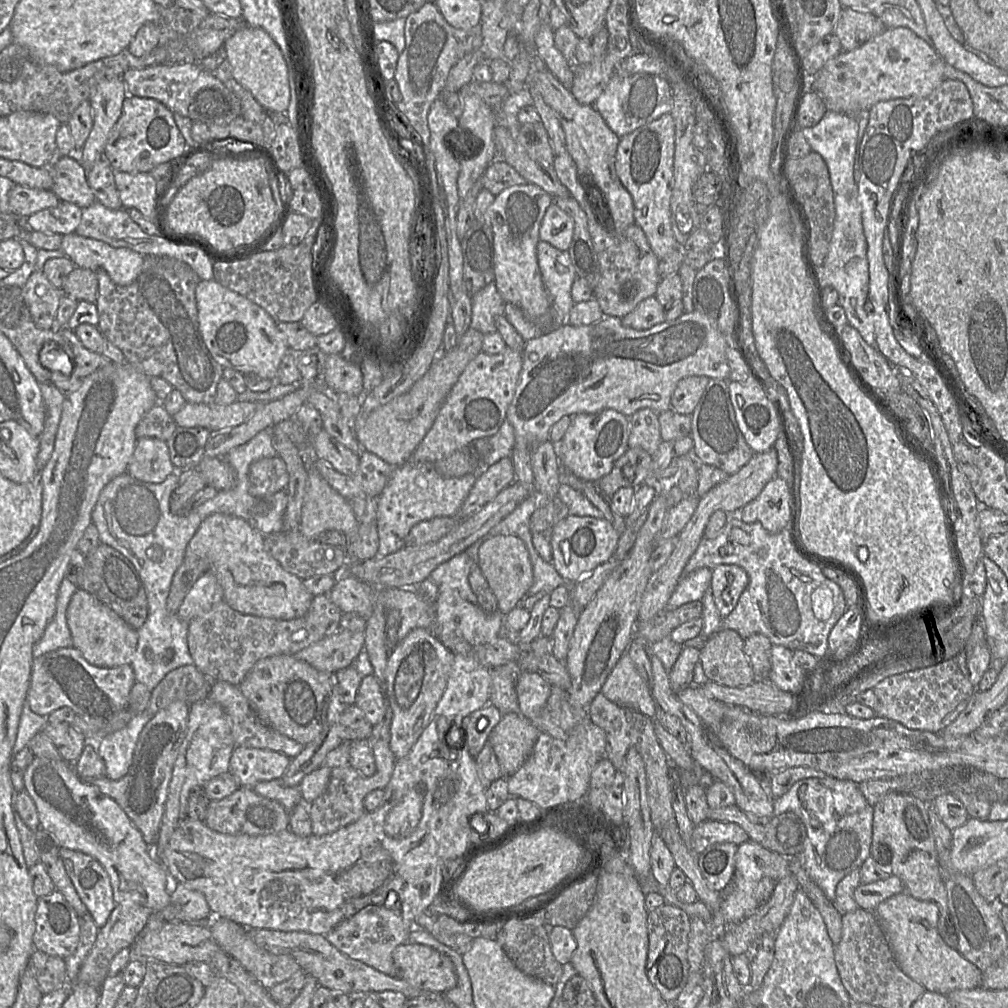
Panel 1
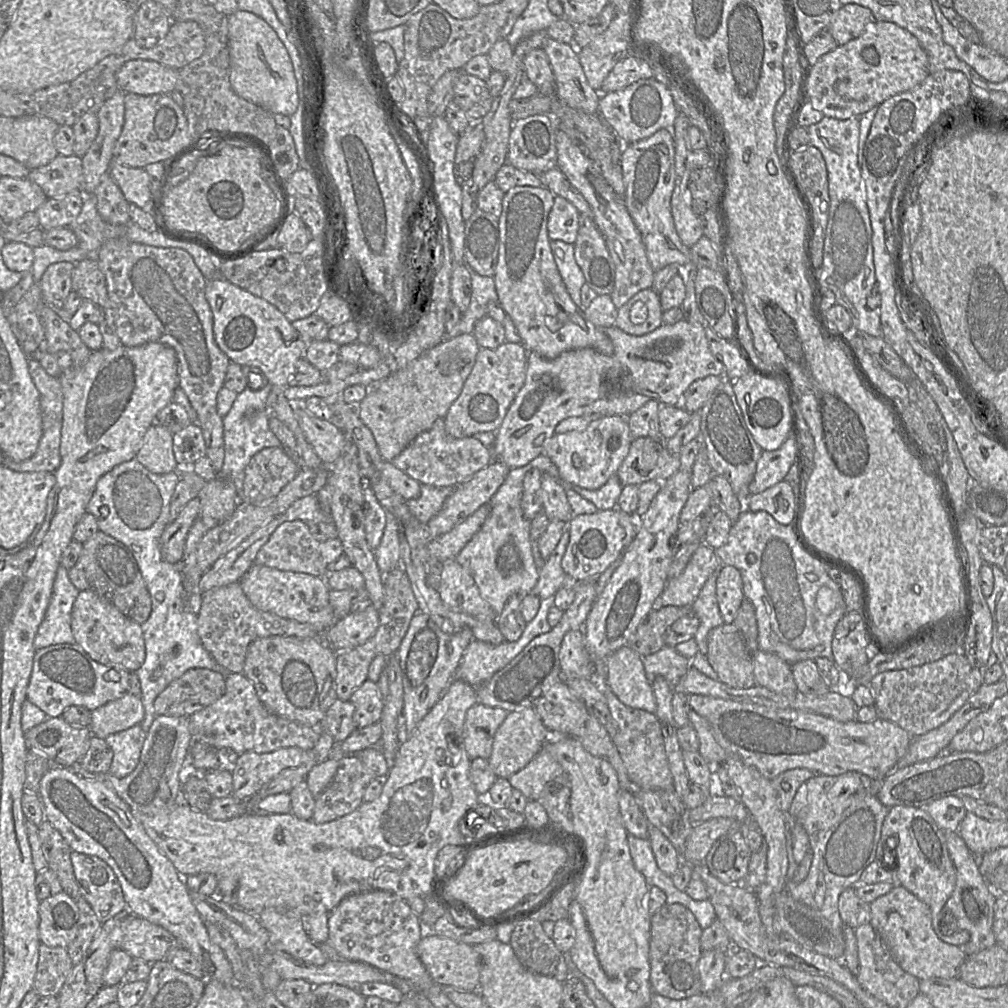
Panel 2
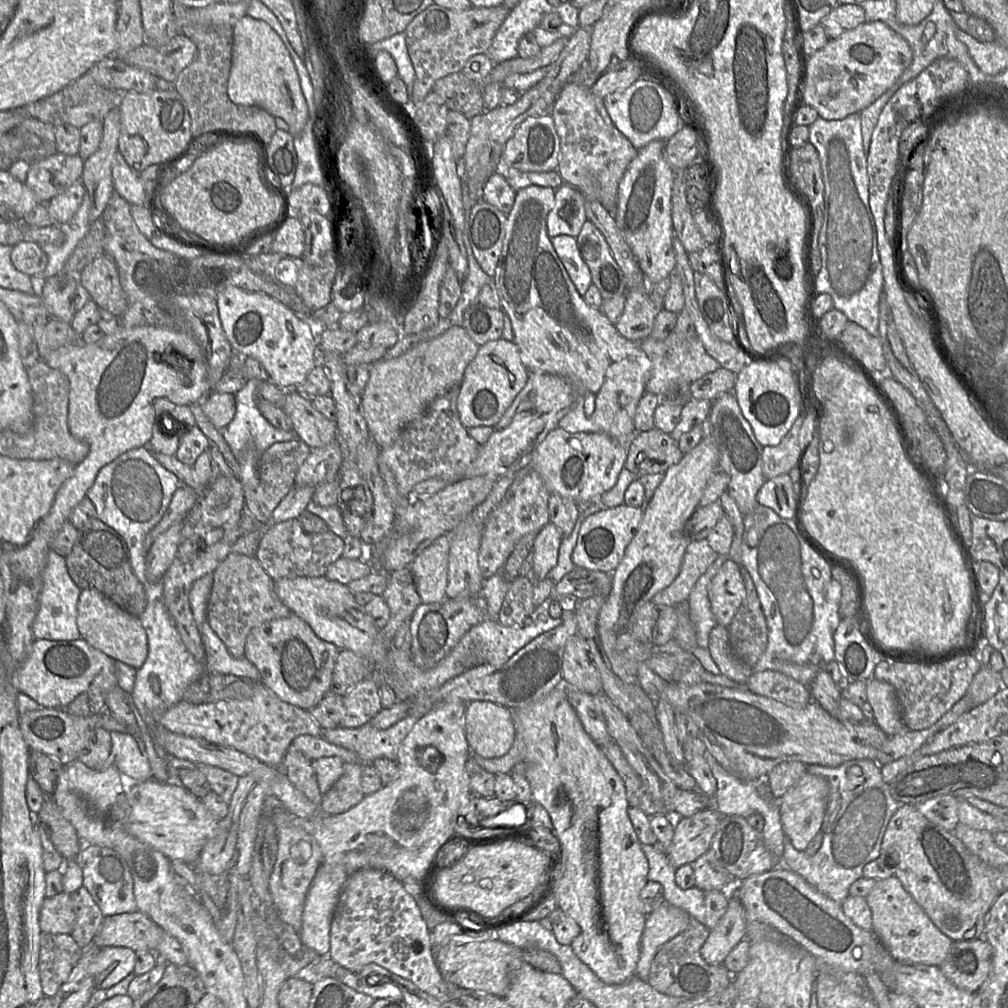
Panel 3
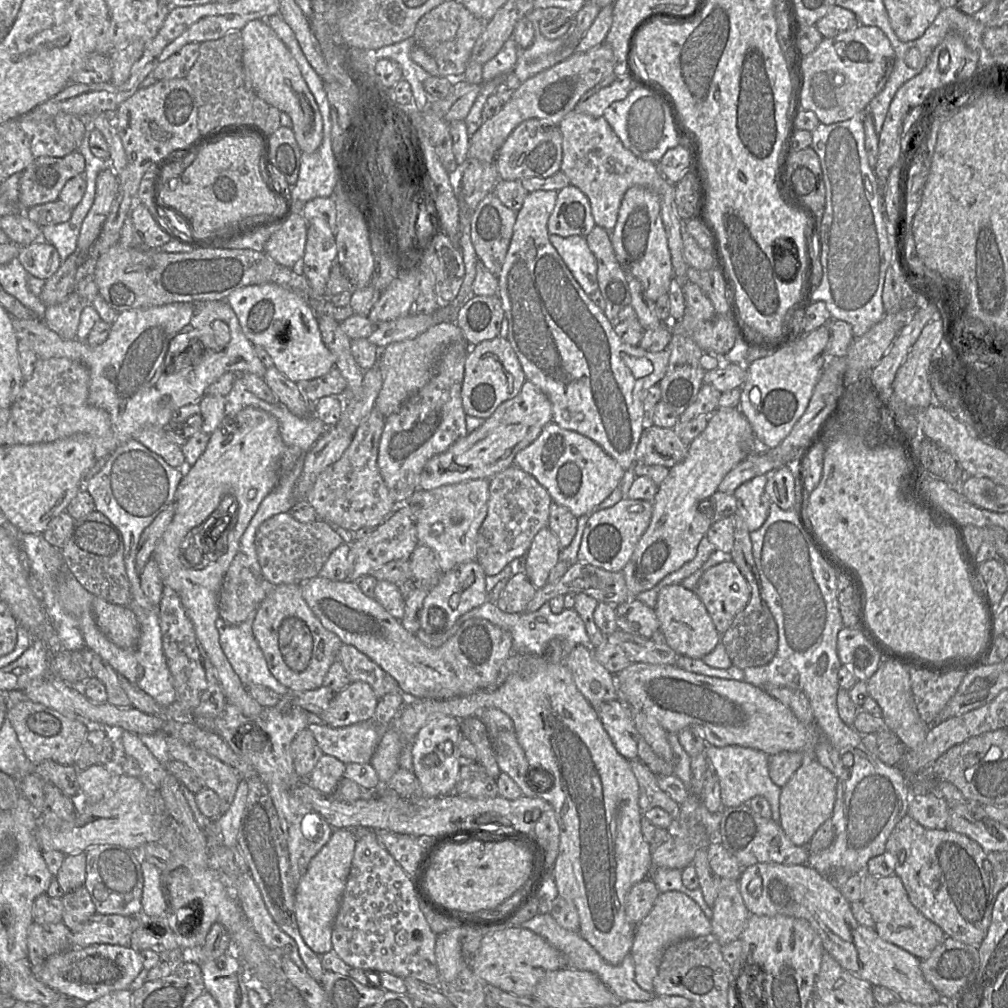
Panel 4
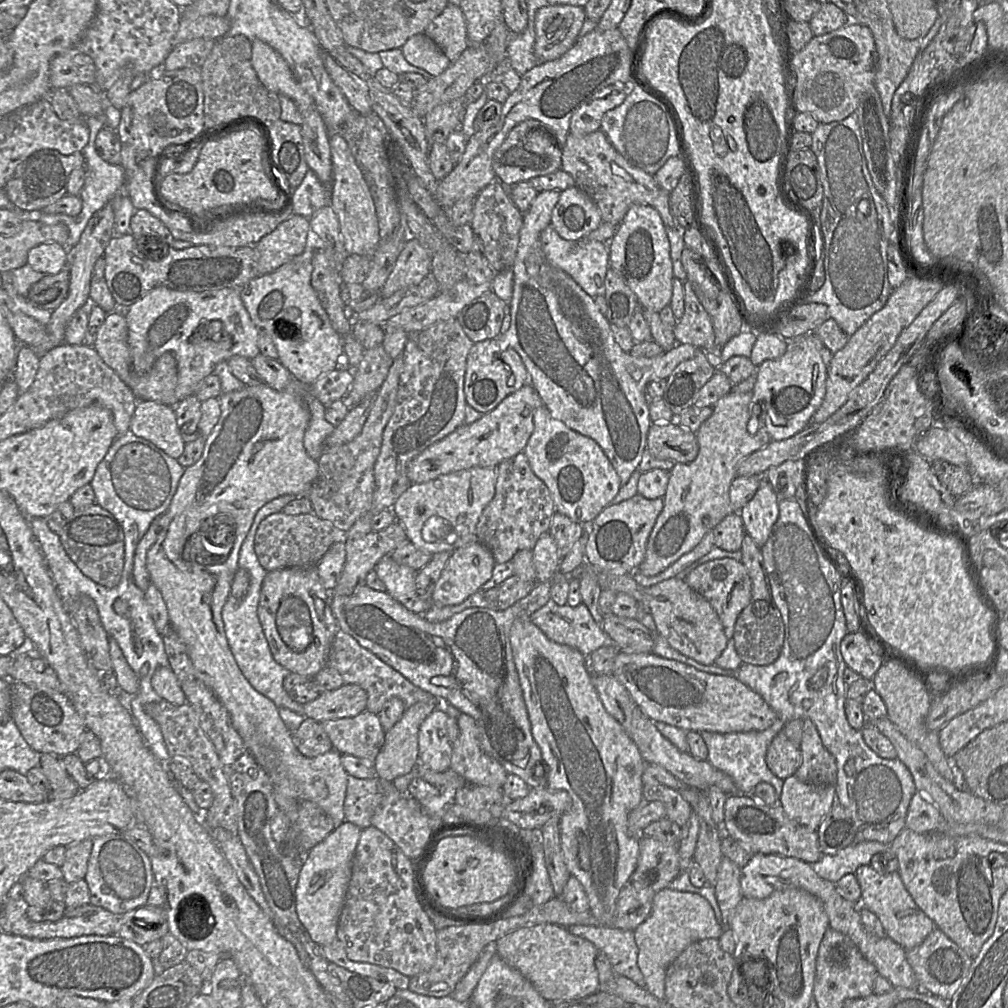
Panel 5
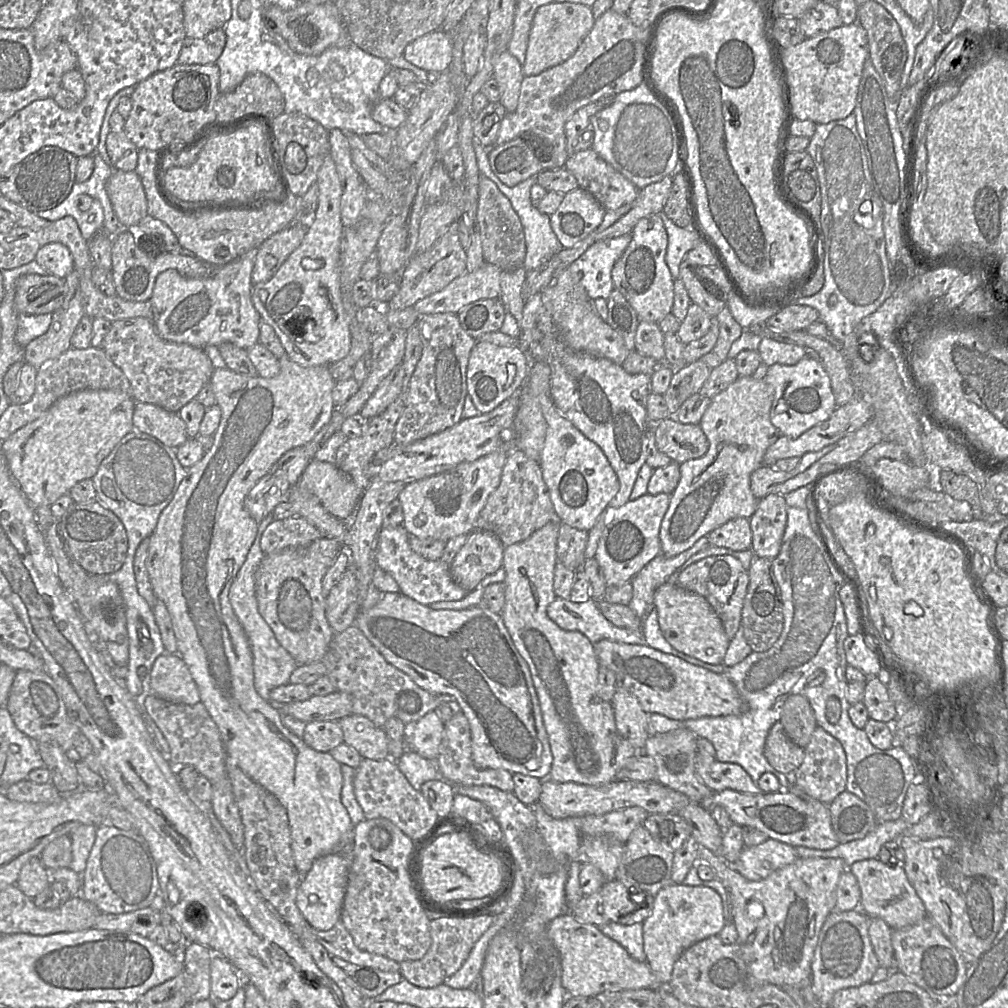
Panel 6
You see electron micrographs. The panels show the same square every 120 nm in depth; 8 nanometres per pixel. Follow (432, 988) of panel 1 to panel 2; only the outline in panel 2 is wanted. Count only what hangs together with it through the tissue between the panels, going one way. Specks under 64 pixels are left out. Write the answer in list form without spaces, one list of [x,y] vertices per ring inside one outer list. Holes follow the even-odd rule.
[[[430,935],[419,941],[416,953],[436,984],[467,992],[478,990],[482,960],[473,945],[457,942],[446,937]]]

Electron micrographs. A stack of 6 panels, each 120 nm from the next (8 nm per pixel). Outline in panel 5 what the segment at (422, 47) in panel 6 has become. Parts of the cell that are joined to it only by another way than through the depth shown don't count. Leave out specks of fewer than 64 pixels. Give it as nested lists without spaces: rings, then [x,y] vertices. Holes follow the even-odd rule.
[[[424,33],[410,37],[401,50],[407,62],[432,76],[442,74],[451,64],[440,47]]]

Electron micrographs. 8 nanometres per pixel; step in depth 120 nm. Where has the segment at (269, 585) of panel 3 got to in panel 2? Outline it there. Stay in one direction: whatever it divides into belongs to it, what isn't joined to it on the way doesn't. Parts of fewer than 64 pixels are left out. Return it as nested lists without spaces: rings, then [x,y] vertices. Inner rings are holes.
[[[239,581],[202,593],[202,603],[196,618],[202,645],[227,673],[243,674],[247,649],[256,639],[270,636],[319,637],[319,631],[311,624],[255,608],[243,592]]]

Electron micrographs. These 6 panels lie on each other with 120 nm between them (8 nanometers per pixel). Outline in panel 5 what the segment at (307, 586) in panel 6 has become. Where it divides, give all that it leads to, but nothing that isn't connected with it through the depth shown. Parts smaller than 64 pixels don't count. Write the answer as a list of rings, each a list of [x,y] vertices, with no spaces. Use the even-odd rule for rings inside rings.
[[[316,566],[267,572],[257,612],[271,654],[278,664],[290,673],[310,679],[327,666],[338,624],[330,608],[330,592],[321,585]]]

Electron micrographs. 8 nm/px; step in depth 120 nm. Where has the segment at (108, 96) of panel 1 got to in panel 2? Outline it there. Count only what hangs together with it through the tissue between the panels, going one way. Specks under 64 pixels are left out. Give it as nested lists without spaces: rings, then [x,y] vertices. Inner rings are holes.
[[[118,89],[96,114],[99,123],[97,136],[81,157],[85,195],[93,195],[101,177],[109,173],[113,148],[124,124],[124,95],[125,93]]]

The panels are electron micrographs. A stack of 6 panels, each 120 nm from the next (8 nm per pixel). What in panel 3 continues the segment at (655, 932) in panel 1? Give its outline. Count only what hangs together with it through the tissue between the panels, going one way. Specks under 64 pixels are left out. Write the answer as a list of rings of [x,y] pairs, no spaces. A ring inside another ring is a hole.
[[[691,917],[687,929],[662,945],[654,956],[648,984],[667,996],[681,999],[714,997],[724,991],[732,981],[732,975],[724,964],[710,965],[701,956],[701,947],[709,936],[709,929]]]

